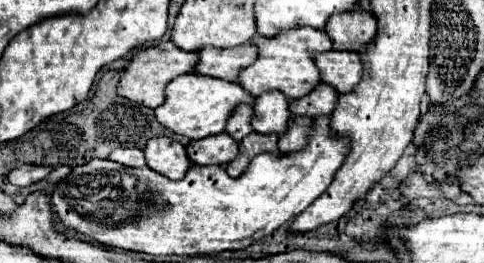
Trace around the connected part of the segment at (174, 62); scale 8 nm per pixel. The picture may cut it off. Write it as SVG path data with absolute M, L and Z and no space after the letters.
M160 41L158 45L144 47L140 53L134 55L132 63L122 73L118 93L124 95L126 99L130 99L132 103L156 109L166 101L166 85L172 79L176 79L178 75L192 73L196 69L196 65L198 65L196 53L186 53L186 51L178 49L172 41Z

